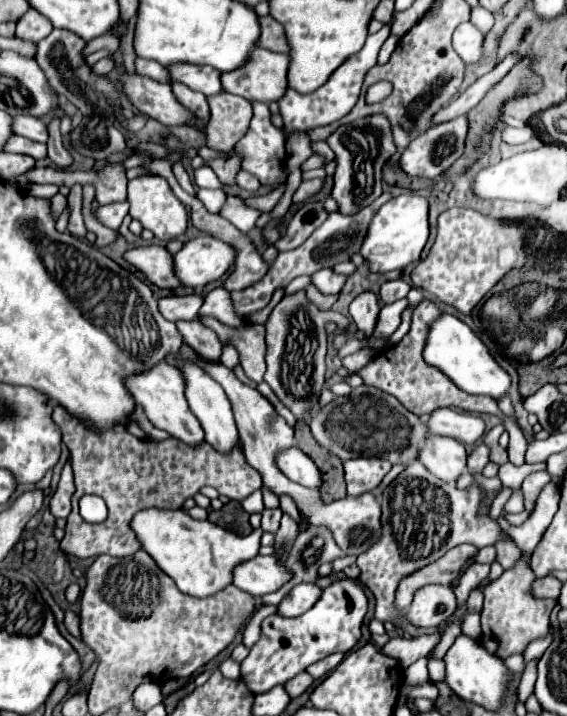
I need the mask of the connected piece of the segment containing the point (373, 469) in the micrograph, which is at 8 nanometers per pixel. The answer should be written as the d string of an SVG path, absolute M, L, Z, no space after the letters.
M348 459L344 463L348 495L358 497L362 493L374 491L382 483L390 467L390 461L384 459Z

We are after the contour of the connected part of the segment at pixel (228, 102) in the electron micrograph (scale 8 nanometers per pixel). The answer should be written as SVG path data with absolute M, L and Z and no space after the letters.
M232 93L208 97L210 123L206 127L206 145L220 151L220 145L236 145L246 133L252 117L250 101Z

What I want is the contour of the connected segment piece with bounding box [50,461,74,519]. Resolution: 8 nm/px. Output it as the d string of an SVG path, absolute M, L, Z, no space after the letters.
M66 461L62 469L62 477L58 481L58 487L50 499L50 511L54 517L68 517L70 513L70 497L74 493L74 481L72 481L72 467L70 461Z

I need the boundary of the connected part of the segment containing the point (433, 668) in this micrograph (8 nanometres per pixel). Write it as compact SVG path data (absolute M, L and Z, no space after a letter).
M428 653L428 673L432 681L444 681L444 663L440 659L430 657L432 653Z

